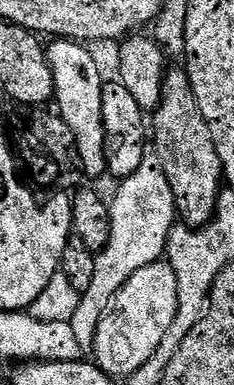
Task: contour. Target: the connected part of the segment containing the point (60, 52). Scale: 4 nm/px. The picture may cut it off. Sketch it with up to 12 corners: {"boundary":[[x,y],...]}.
{"boundary":[[53,40],[55,106],[76,161],[106,173],[103,77],[88,45]]}

